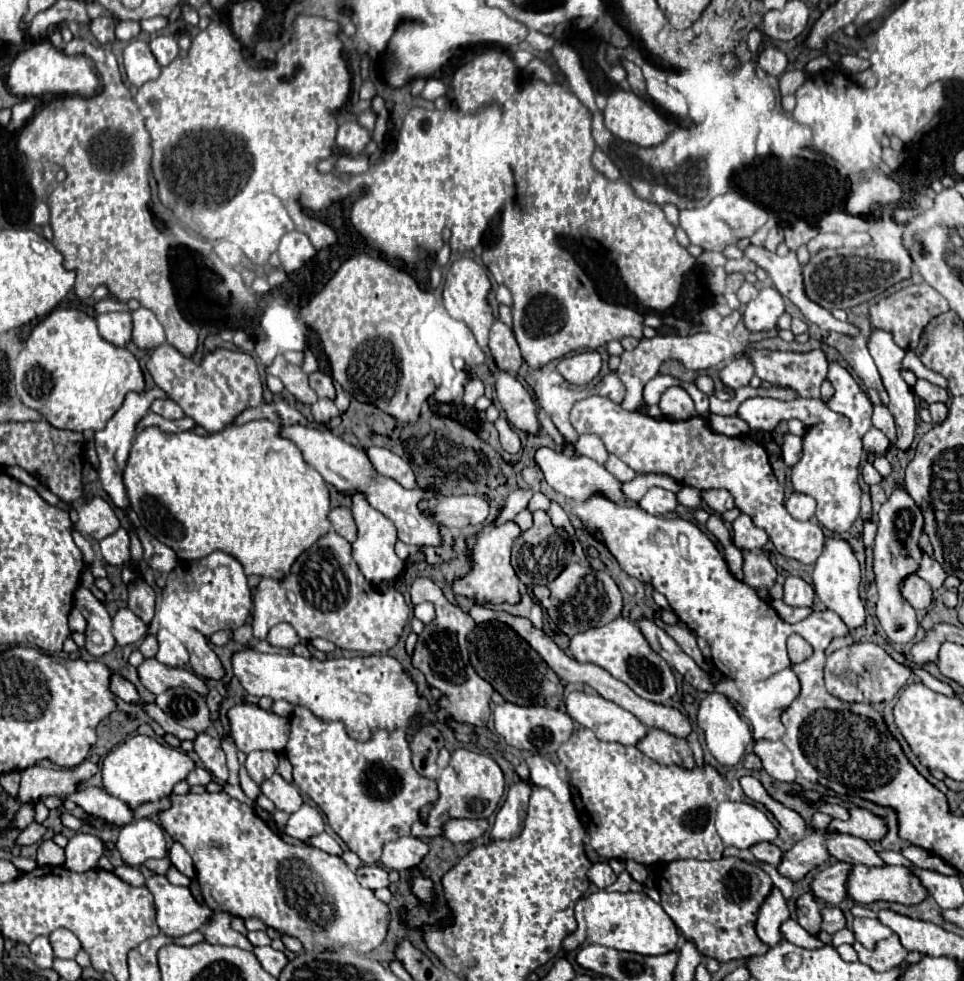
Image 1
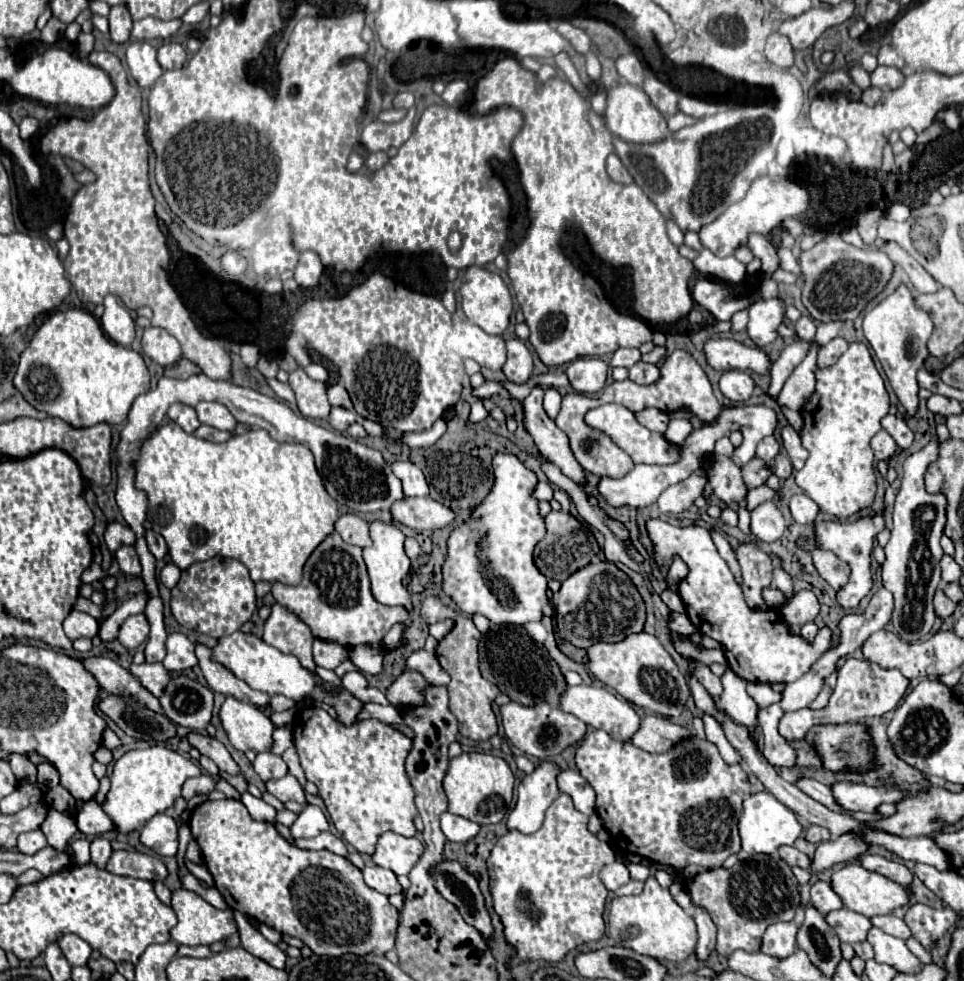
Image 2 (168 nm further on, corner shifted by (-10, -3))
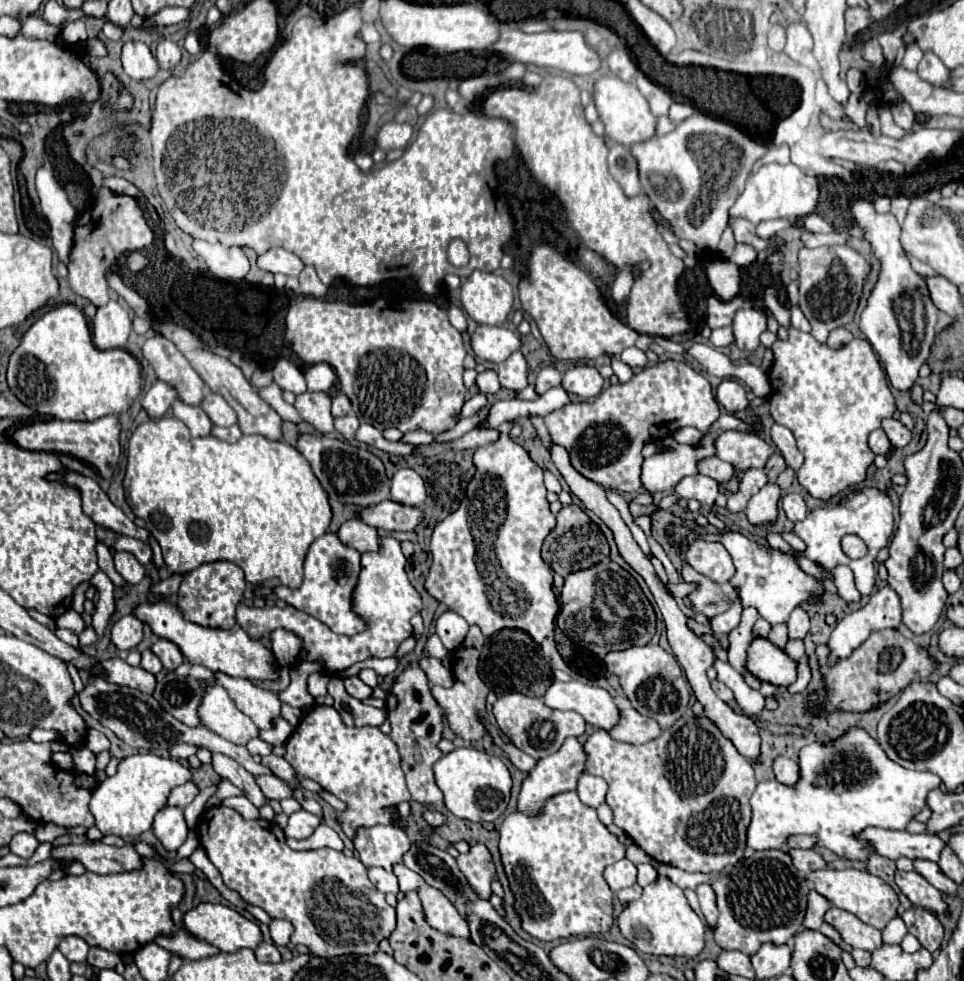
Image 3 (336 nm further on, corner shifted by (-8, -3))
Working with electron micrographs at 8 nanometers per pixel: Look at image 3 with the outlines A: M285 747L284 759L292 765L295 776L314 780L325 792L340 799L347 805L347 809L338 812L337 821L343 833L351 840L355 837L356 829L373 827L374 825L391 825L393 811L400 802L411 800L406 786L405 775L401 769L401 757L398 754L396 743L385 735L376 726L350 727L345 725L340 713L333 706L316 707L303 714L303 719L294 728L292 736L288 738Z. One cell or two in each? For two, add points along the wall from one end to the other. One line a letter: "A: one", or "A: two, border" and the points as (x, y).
A: one

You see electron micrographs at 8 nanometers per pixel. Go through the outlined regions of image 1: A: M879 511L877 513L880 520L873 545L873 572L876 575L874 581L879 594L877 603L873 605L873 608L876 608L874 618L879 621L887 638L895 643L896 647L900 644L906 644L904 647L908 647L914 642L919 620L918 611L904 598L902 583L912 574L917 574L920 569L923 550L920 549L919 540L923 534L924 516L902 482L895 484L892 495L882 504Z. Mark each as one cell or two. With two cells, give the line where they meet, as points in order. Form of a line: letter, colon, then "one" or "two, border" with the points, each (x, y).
A: one

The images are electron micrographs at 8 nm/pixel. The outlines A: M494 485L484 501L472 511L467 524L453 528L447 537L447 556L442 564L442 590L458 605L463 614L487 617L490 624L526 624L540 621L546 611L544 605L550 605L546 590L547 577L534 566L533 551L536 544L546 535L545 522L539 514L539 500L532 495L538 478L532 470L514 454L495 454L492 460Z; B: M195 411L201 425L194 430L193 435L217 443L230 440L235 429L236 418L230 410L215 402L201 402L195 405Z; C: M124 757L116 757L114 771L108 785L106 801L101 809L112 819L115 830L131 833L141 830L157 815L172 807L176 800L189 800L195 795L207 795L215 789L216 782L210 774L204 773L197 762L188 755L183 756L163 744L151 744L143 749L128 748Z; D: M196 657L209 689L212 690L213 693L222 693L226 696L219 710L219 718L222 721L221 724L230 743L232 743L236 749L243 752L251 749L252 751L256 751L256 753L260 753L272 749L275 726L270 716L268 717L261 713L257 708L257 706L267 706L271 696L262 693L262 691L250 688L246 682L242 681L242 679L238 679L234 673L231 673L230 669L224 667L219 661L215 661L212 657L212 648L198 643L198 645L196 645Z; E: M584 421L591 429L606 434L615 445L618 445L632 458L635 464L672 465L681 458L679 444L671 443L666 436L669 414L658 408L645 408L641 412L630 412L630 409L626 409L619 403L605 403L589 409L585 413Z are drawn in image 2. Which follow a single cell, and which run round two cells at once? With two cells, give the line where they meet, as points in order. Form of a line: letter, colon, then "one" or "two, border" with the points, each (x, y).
A: one
B: two, border (201, 424), (209, 424), (219, 430), (228, 430), (230, 432)
C: two, border (203, 772), (196, 776), (191, 776), (181, 786), (181, 797)
D: two, border (226, 696), (234, 696), (256, 706)
E: two, border (634, 412), (633, 415), (639, 422), (654, 431), (665, 434)

